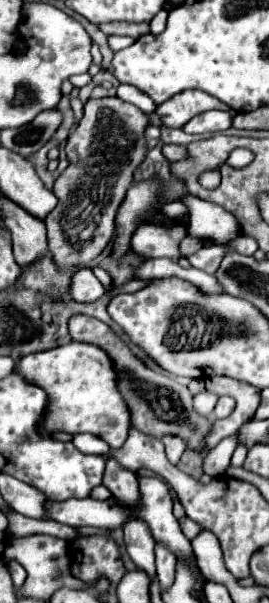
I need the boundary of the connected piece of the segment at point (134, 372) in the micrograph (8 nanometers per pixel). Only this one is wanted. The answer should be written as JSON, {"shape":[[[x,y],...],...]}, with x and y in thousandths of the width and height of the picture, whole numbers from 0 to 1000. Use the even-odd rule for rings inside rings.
{"shape":[[[268,522],[253,529],[253,549],[260,549],[275,566],[357,569],[364,575],[394,579],[394,585],[409,585],[409,592],[431,602],[439,645],[454,648],[461,665],[483,672],[491,705],[520,718],[543,718],[543,721],[580,725],[580,728],[602,728],[617,721],[654,721],[691,735],[699,745],[729,748],[729,751],[766,751],[758,725],[788,711],[788,695],[721,682],[721,675],[714,675],[714,658],[721,655],[706,652],[706,645],[691,638],[669,638],[647,629],[632,629],[625,622],[587,619],[587,615],[558,612],[550,605],[535,605],[535,599],[520,599],[483,582],[483,575],[416,552],[416,546],[394,536],[364,532],[357,526]]]}

